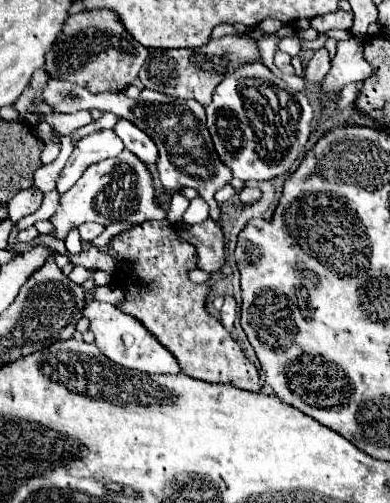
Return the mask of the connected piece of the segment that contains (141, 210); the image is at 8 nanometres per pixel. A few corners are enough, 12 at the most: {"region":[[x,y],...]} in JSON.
{"region":[[137,155],[87,167],[51,217],[65,239],[85,221],[139,225],[163,213]]}

